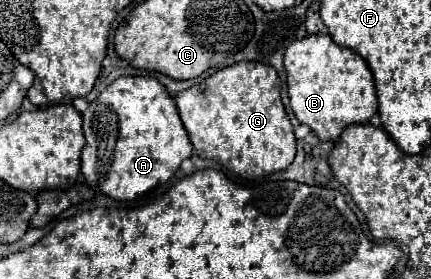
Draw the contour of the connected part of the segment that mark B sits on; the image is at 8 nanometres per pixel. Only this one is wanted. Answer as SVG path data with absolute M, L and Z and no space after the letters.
M326 33L308 35L294 41L284 53L284 69L288 75L288 97L294 115L308 125L320 141L336 141L344 127L368 121L376 109L376 89L366 61L332 41Z

